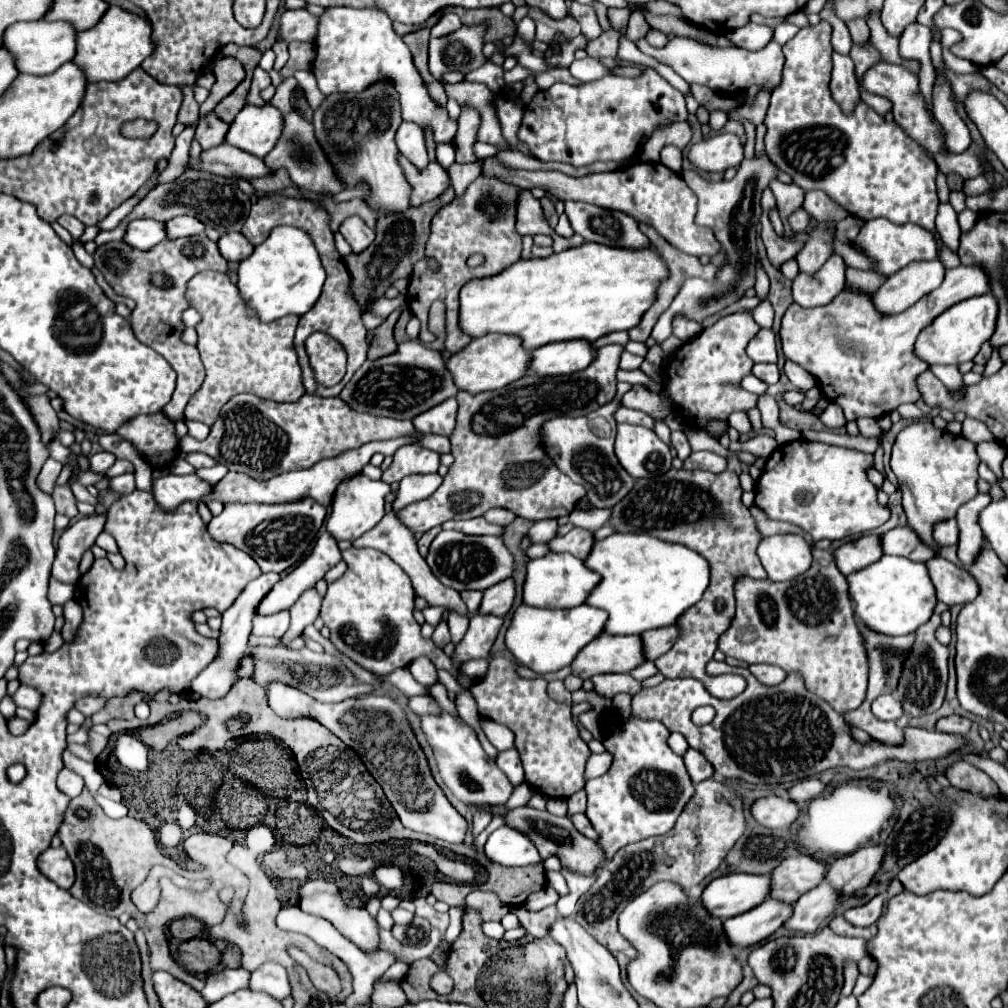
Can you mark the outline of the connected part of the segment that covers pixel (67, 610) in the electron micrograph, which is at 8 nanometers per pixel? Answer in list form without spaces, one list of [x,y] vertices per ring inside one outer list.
[[[72,599],[63,606],[63,616],[65,619],[61,634],[65,642],[75,638],[75,632],[83,620],[83,612],[77,601]]]

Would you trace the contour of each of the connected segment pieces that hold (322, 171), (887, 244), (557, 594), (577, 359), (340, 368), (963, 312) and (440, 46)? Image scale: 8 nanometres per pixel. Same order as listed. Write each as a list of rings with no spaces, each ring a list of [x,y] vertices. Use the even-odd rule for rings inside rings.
[[[295,110],[285,114],[285,132],[281,134],[281,140],[277,142],[277,148],[273,148],[273,152],[269,152],[269,156],[265,156],[263,160],[273,170],[287,168],[291,180],[297,186],[309,188],[313,192],[319,192],[319,188],[339,188],[341,186],[337,184],[337,176],[333,176],[333,168],[329,160],[325,160],[325,152],[321,152],[321,146],[315,140],[313,126],[305,122]]]
[[[873,218],[865,222],[853,244],[857,244],[861,252],[875,262],[873,272],[881,276],[893,276],[911,262],[925,262],[937,258],[937,242],[929,230],[917,224],[893,224],[887,218]]]
[[[547,554],[543,558],[531,560],[525,578],[525,588],[523,588],[523,602],[529,606],[539,606],[539,608],[573,608],[577,604],[583,604],[591,590],[599,584],[601,576],[587,568],[583,560],[575,558],[573,554]]]
[[[569,340],[545,344],[533,350],[531,372],[539,376],[561,376],[585,370],[597,358],[597,348],[589,340]]]
[[[317,332],[307,340],[307,348],[317,380],[321,380],[321,384],[325,386],[341,382],[341,378],[345,376],[345,350],[341,348],[341,344]]]
[[[993,294],[975,296],[963,300],[961,304],[955,304],[953,308],[949,308],[949,312],[937,316],[937,320],[929,328],[925,328],[925,332],[921,332],[915,344],[917,356],[921,356],[927,364],[961,364],[973,360],[981,344],[993,336],[997,324],[997,312],[999,306]]]
[[[461,26],[459,30],[431,38],[429,42],[429,70],[435,78],[441,78],[445,72],[469,74],[487,62],[483,56],[487,26]]]

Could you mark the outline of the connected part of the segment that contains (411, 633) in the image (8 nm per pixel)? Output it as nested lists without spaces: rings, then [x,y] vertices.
[[[371,548],[343,550],[347,570],[327,587],[319,616],[331,630],[333,646],[375,674],[391,674],[397,668],[409,666],[415,658],[427,656],[439,670],[447,670],[463,688],[471,688],[475,680],[459,676],[453,660],[437,648],[429,638],[421,636],[421,626],[413,618],[415,592],[409,576],[385,552]]]

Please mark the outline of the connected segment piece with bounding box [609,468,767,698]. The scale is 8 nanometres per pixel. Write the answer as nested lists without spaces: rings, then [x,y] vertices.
[[[667,470],[659,478],[641,478],[635,482],[633,492],[613,508],[609,520],[617,532],[643,532],[657,536],[661,540],[679,542],[701,556],[707,556],[711,566],[711,584],[705,596],[681,616],[681,640],[661,658],[655,660],[659,672],[665,678],[697,678],[705,684],[707,692],[715,698],[735,698],[747,686],[743,676],[723,674],[709,676],[705,672],[707,662],[717,650],[719,636],[729,628],[735,616],[735,582],[741,576],[751,576],[755,580],[767,578],[767,572],[757,556],[757,546],[763,536],[755,526],[755,520],[747,506],[741,502],[743,488],[735,472],[703,472],[703,470]]]

